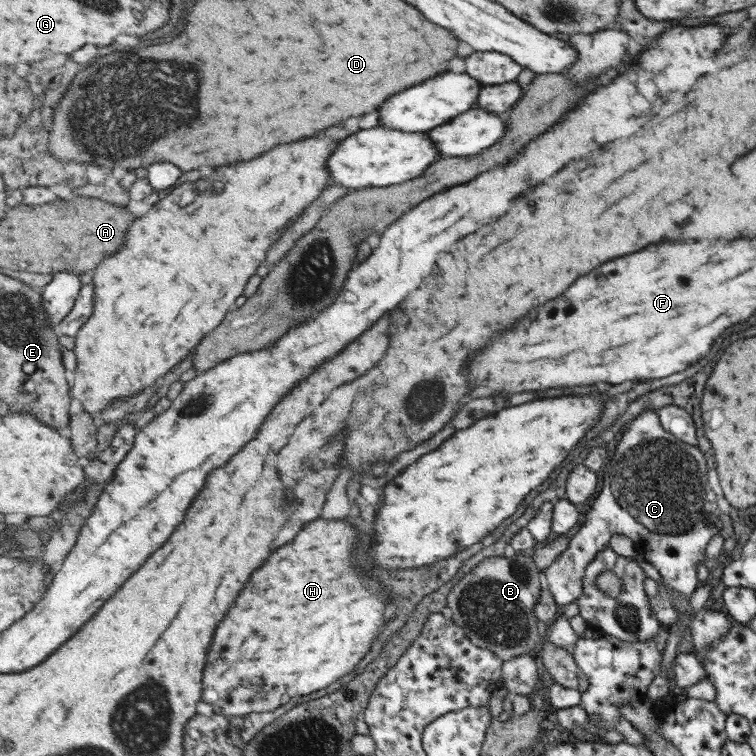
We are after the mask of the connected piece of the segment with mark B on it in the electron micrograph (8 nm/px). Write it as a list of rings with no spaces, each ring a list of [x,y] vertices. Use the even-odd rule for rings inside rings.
[[[516,553],[509,558],[480,558],[470,573],[450,590],[447,607],[452,611],[452,619],[464,627],[468,637],[477,646],[492,650],[504,662],[527,655],[531,650],[539,650],[542,664],[555,682],[565,688],[577,689],[580,666],[574,653],[539,636],[536,605],[546,584],[544,575],[544,570],[539,570],[530,556]]]

